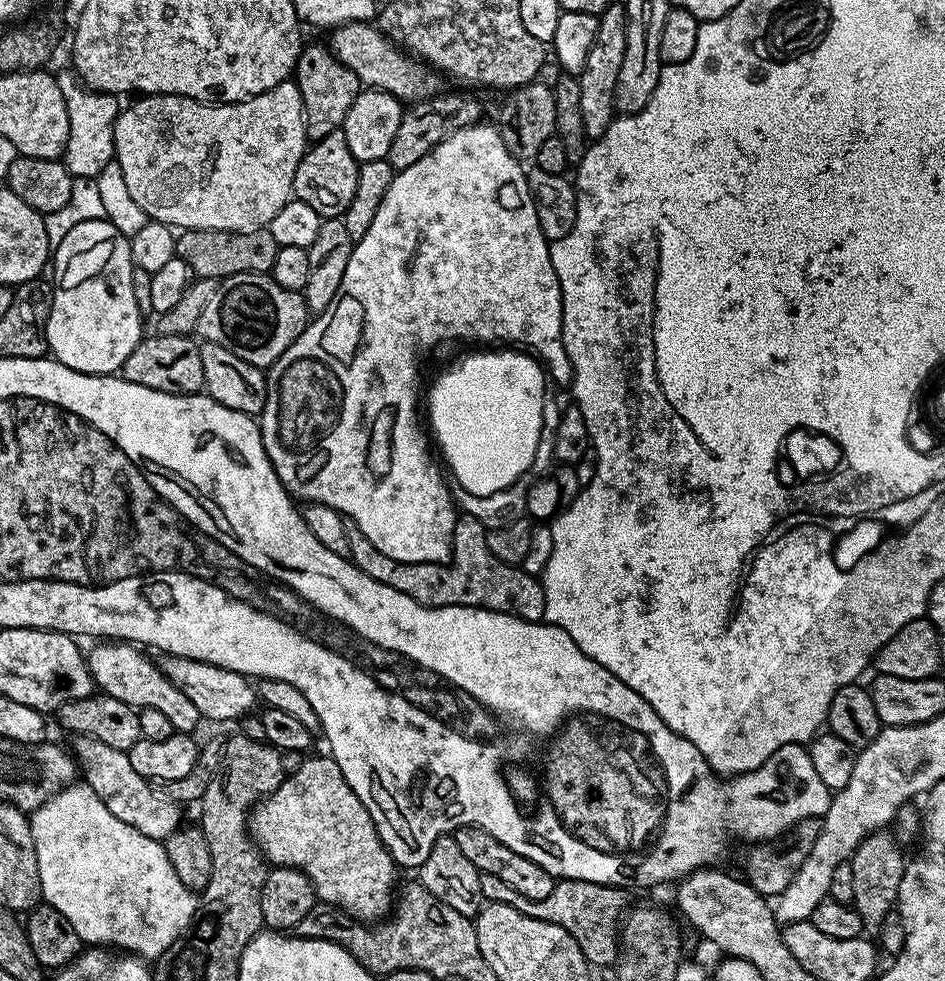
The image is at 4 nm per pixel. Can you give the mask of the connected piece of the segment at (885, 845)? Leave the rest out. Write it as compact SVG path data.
M886 830L874 832L858 845L855 854L849 861L853 873L853 908L862 918L865 933L877 935L882 929L886 917L898 902L898 890L901 888L902 878L906 867L906 858L902 856L903 849L896 838Z

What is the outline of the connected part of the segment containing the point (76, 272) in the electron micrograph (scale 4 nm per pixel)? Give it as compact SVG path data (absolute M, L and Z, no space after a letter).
M91 218L80 222L70 230L62 244L54 252L52 260L56 272L52 290L52 309L46 322L48 352L59 364L70 366L70 370L85 372L91 376L110 376L123 369L126 358L142 339L138 302L134 302L132 281L132 242L105 218Z

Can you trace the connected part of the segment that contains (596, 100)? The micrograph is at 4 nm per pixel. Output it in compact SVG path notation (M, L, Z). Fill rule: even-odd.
M613 2L598 17L598 30L594 46L586 58L586 66L579 74L581 86L582 123L589 141L595 142L606 134L614 119L618 70L622 70L622 57L626 54L626 14L623 3Z

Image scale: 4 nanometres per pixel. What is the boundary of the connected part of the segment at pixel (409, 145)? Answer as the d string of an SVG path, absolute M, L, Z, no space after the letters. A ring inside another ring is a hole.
M444 90L435 96L429 96L426 100L417 100L411 106L405 107L402 122L398 122L398 134L394 134L394 142L390 142L390 150L386 158L397 170L406 166L414 166L418 158L434 150L434 146L450 138L450 134L466 126L481 123L484 119L483 102L468 92Z

